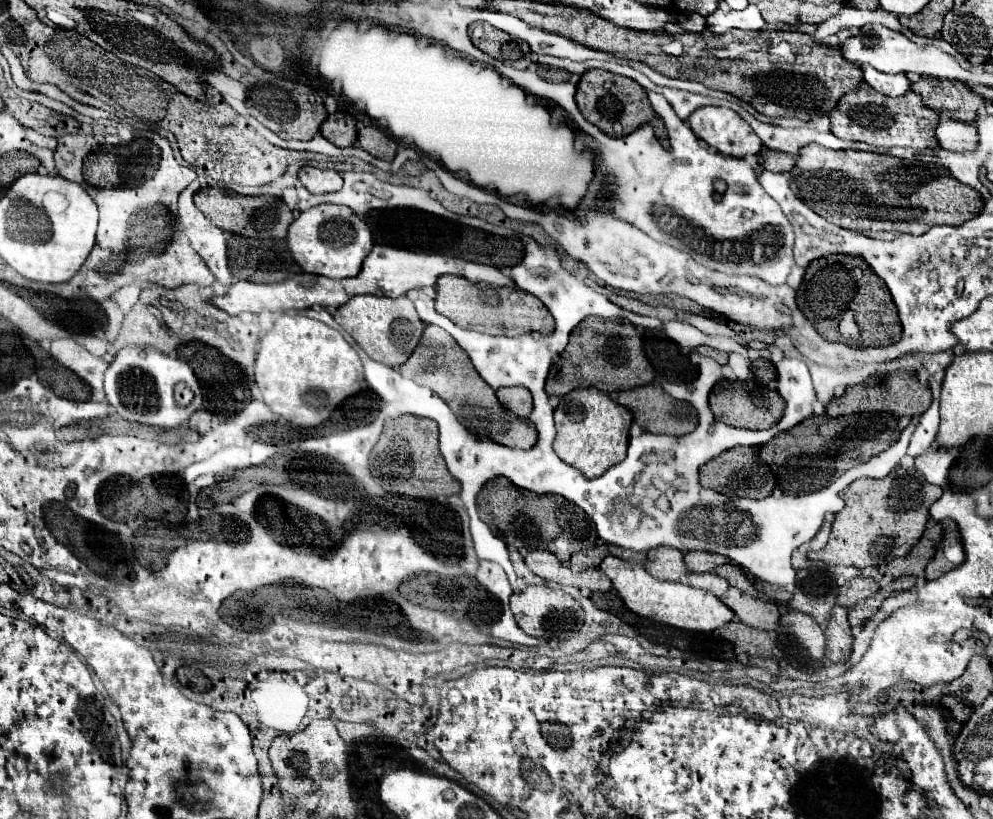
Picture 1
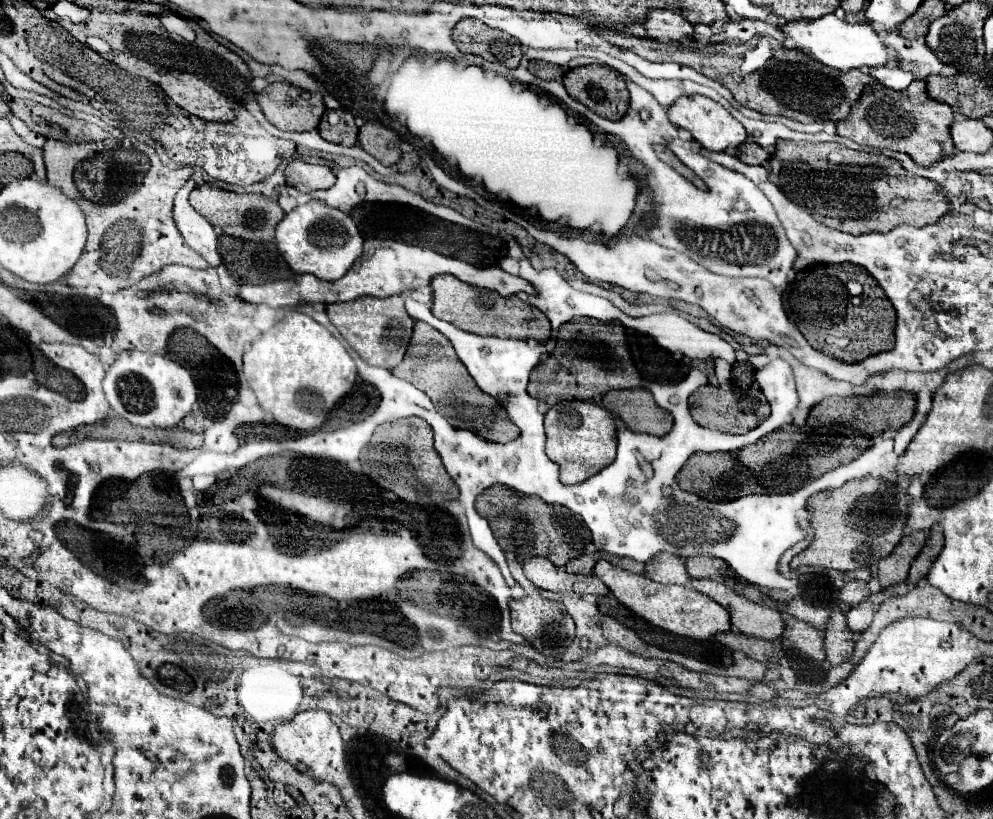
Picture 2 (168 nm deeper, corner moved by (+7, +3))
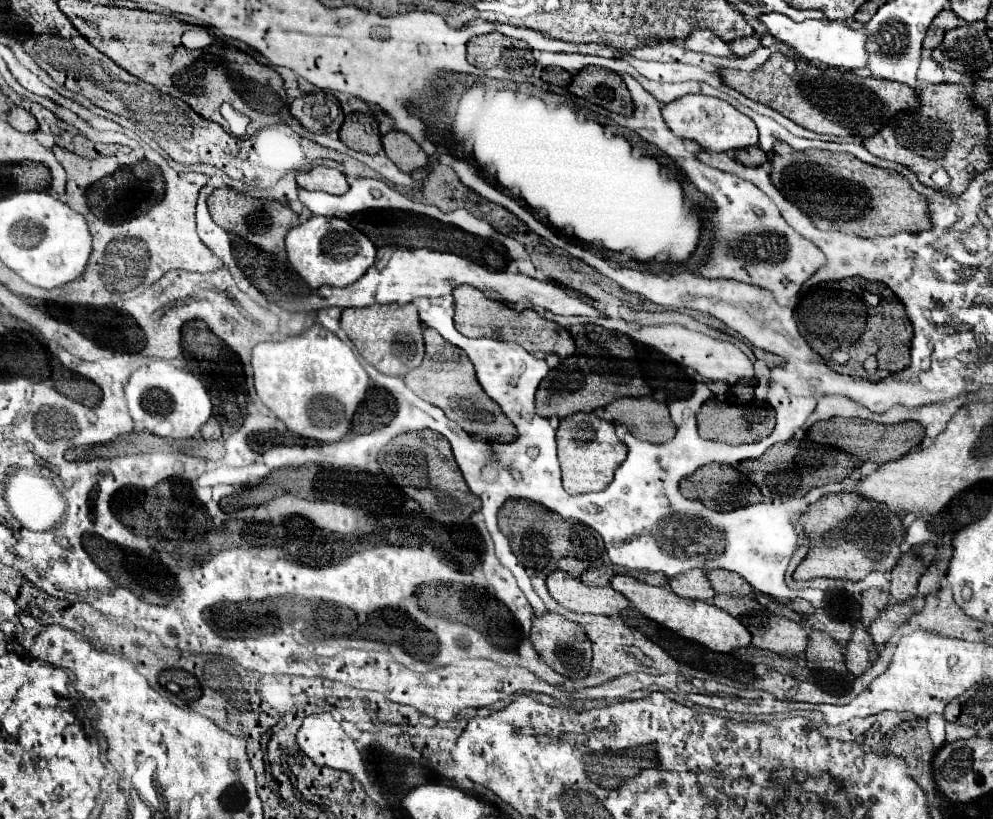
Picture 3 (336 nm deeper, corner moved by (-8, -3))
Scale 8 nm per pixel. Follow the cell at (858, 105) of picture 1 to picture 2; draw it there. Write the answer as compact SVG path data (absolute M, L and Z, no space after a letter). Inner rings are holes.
M914 80L906 90L896 92L882 84L872 84L866 88L862 100L852 108L846 120L840 120L838 134L854 140L860 146L888 148L908 154L920 166L932 166L954 154L954 142L950 136L950 126L954 122L952 108L944 102L932 100L926 92L924 80Z

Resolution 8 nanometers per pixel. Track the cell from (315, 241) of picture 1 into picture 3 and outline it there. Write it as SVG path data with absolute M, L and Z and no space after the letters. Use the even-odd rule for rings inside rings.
M311 216L307 222L291 228L285 238L285 248L289 264L311 288L353 284L375 262L373 242L343 218L333 216Z

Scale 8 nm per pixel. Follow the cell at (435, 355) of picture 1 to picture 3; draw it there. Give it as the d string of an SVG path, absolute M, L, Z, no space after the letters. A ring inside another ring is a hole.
M425 328L423 338L425 338L425 358L419 368L411 370L405 376L405 384L427 402L439 406L449 420L457 422L471 436L477 436L481 440L497 440L505 444L513 442L517 438L513 422L505 418L499 404L491 400L479 386L475 378L475 368L471 366L467 354L463 354L463 350L443 340L443 336L437 330Z

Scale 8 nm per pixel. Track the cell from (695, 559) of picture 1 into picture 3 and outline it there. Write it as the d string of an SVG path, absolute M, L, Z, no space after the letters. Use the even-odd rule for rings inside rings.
M709 570L707 578L713 586L715 592L727 592L727 594L737 594L737 596L753 596L751 584L743 578L739 578L739 574L735 572L727 572L727 570Z

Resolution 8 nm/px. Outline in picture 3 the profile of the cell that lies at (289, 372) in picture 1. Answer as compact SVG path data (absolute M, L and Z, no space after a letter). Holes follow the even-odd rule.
M311 326L309 330L279 342L257 344L253 348L251 364L255 372L255 390L263 404L271 408L275 416L283 420L291 432L319 442L335 442L347 434L351 418L369 388L369 376L361 366L359 358L355 356L355 352L323 326Z

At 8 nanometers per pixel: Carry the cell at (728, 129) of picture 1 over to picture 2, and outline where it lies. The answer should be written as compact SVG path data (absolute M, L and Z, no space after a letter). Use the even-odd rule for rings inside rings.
M680 96L668 110L668 120L678 126L684 128L692 134L692 138L696 142L702 144L702 148L712 150L712 152L722 152L726 148L736 148L738 144L742 144L746 140L746 130L744 126L726 110L722 108L718 102L706 98L706 96Z

